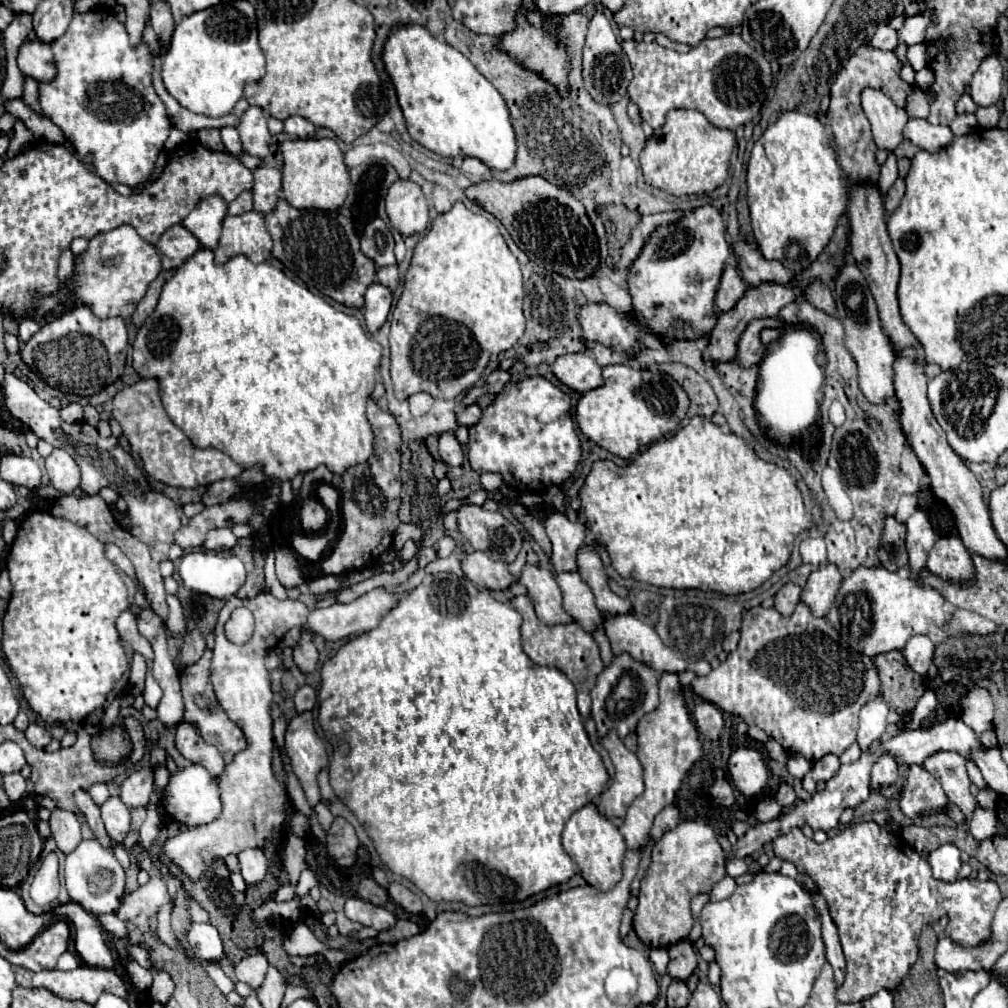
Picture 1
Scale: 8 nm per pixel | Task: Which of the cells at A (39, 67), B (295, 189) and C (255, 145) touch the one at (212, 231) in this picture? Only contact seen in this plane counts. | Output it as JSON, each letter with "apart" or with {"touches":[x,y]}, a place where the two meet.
{"A":"apart","B":"apart","C":"apart"}

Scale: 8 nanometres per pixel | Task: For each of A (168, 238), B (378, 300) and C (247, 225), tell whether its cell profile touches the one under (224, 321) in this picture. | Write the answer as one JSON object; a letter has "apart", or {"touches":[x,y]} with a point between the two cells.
{"A":{"touches":[188,259]},"B":{"touches":[366,331]},"C":{"touches":[237,255]}}

